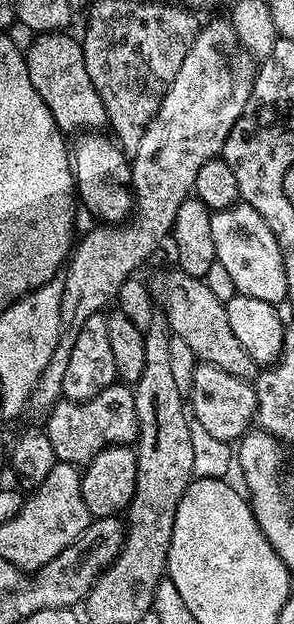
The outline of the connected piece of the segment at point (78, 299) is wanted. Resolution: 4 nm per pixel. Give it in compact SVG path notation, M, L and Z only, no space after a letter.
M229 21L210 22L207 26L205 23L199 29L192 48L188 48L188 56L184 56L184 64L180 64L180 72L176 72L176 80L172 80L156 116L144 132L144 140L140 140L140 148L132 155L130 171L136 207L132 217L121 224L95 225L95 230L88 231L83 238L81 235L72 252L63 279L60 340L56 352L52 352L52 360L48 360L48 368L40 374L36 388L32 388L31 411L45 416L62 398L64 372L80 328L84 328L88 316L103 313L117 299L120 284L138 272L153 256L158 241L173 231L180 204L191 197L196 172L208 160L221 155L228 132L232 132L253 96L255 73L255 59L238 43Z

